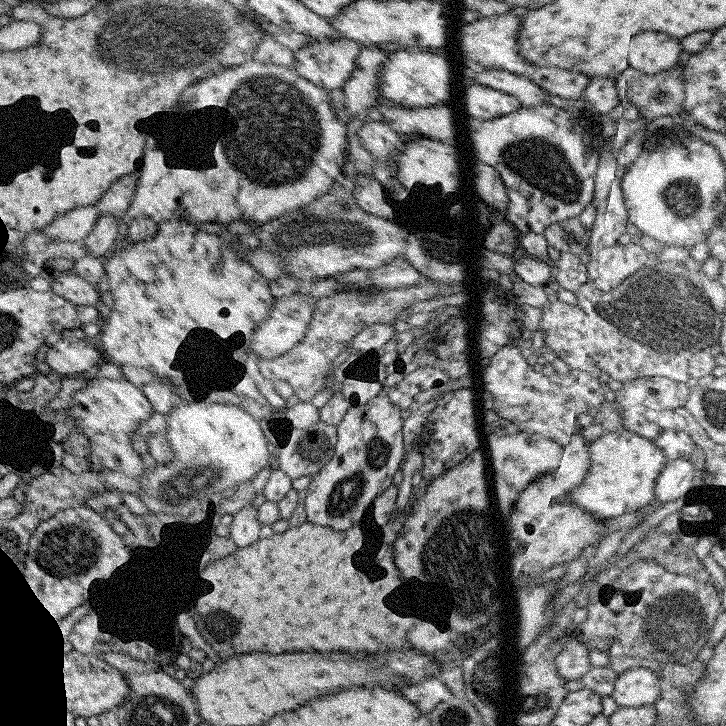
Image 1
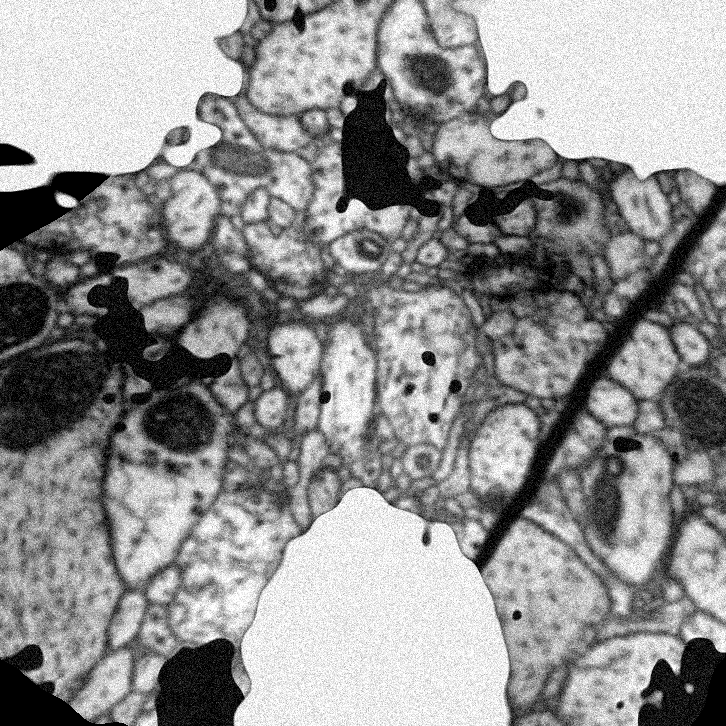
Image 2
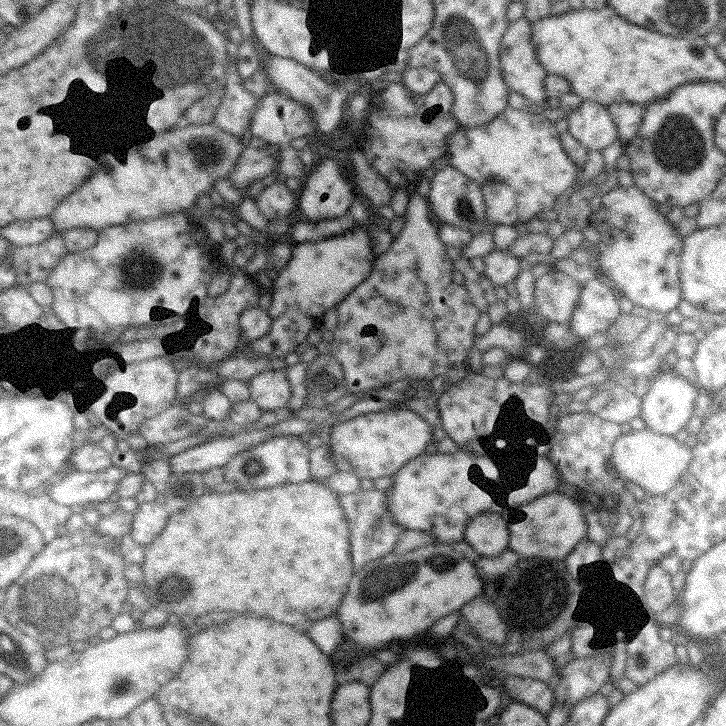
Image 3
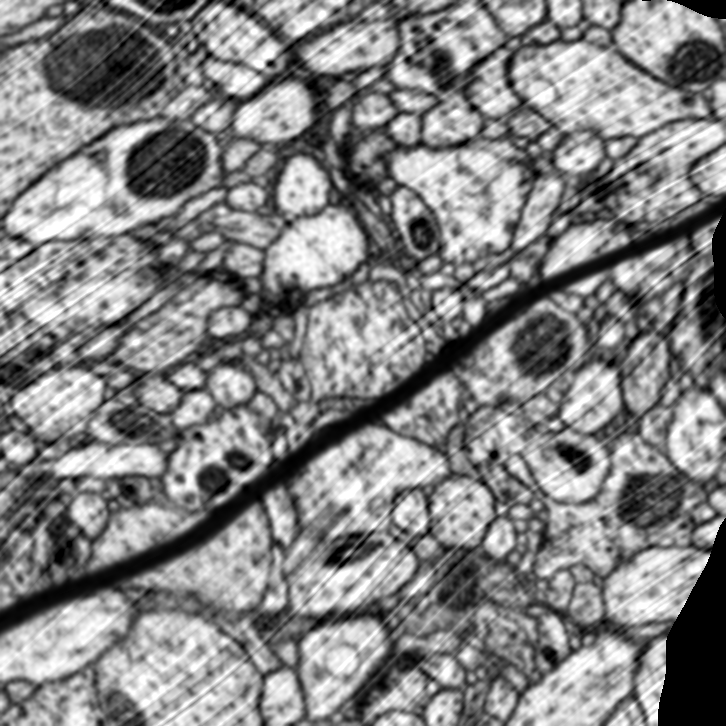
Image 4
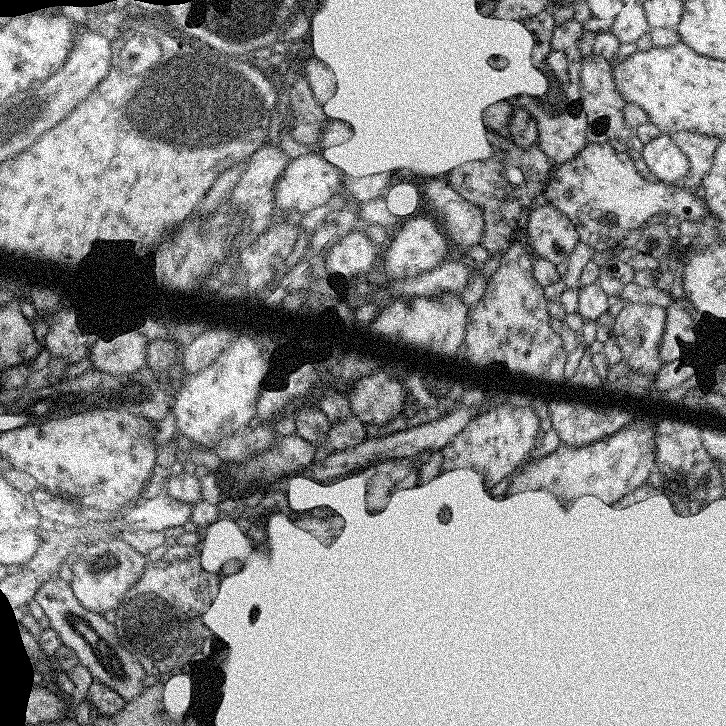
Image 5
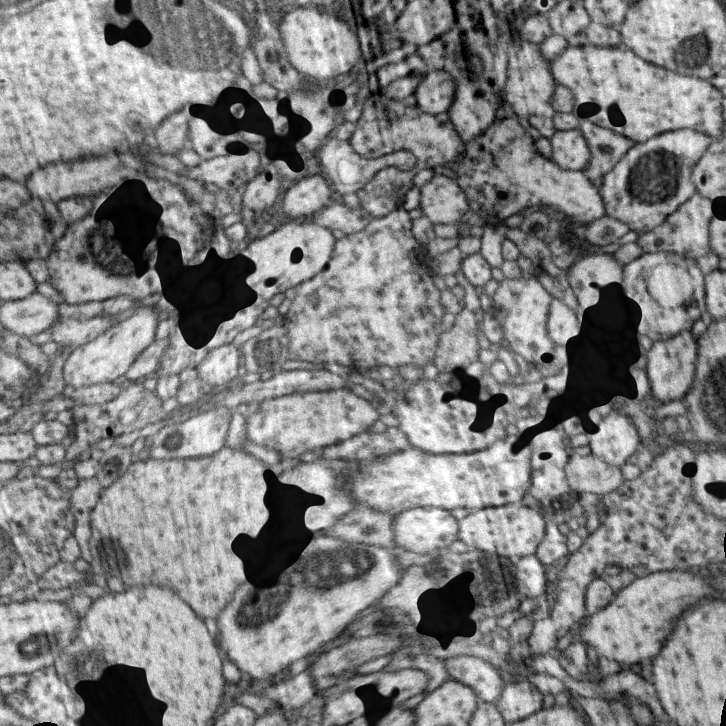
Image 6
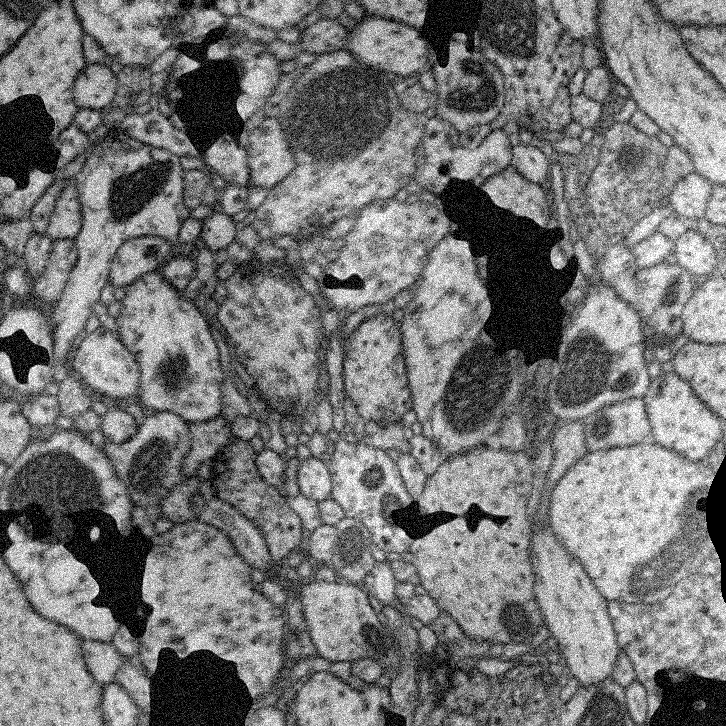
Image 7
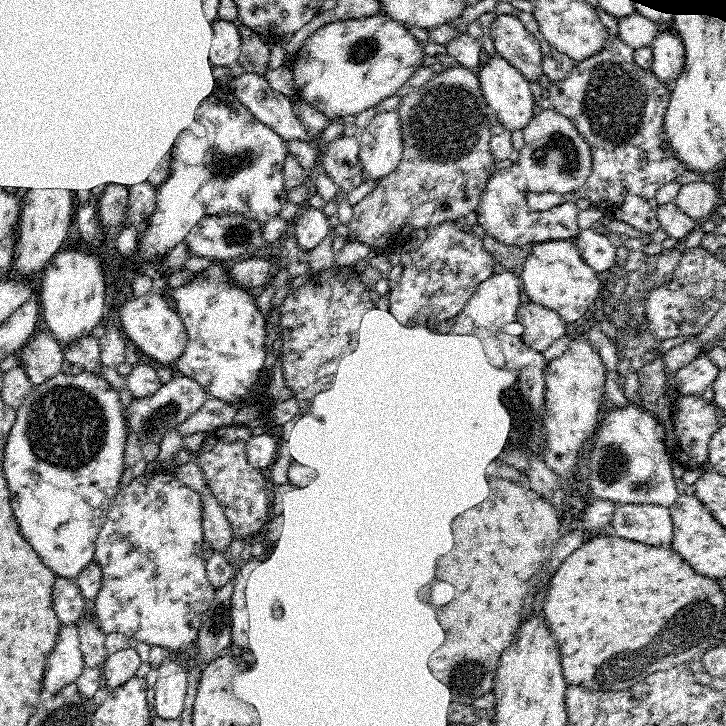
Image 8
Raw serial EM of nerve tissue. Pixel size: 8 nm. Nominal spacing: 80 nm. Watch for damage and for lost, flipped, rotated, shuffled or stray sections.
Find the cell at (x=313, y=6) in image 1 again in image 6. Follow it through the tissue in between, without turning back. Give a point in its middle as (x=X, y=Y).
(x=323, y=49)

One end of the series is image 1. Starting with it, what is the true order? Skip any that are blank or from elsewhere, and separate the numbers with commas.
1, 7, 8, 4, 2, 3, 5, 6

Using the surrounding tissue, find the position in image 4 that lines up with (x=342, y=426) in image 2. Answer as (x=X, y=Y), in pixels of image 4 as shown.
(x=280, y=271)

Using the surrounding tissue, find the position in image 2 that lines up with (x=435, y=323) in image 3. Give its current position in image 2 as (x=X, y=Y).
(x=438, y=330)

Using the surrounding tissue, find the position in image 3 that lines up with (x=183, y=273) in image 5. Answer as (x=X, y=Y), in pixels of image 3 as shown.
(x=164, y=182)

